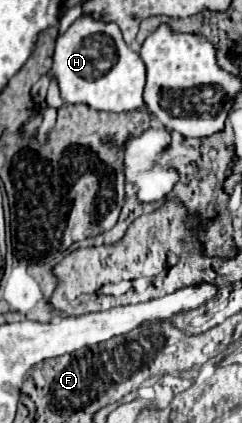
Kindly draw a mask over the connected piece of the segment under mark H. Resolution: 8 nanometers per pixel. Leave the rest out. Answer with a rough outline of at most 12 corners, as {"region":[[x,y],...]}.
{"region":[[79,16],[57,38],[61,98],[145,110],[147,68],[115,24]]}

